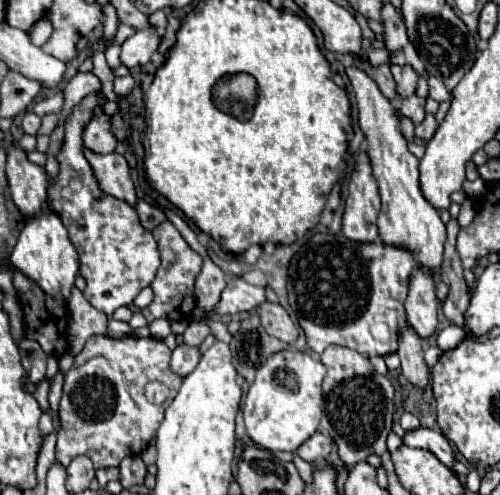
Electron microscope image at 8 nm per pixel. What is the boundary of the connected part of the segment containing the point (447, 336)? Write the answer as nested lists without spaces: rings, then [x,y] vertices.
[[[449,325],[439,332],[436,339],[437,346],[442,350],[455,348],[466,336],[463,328]]]

